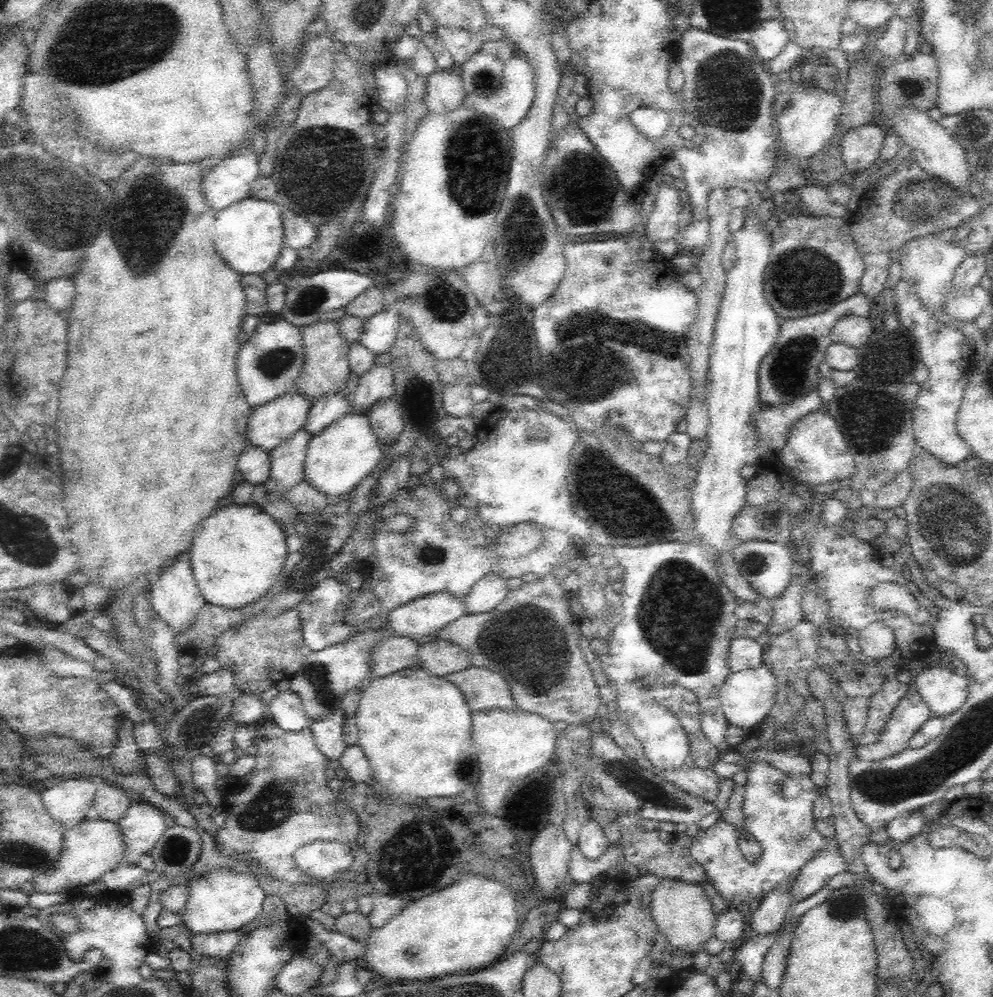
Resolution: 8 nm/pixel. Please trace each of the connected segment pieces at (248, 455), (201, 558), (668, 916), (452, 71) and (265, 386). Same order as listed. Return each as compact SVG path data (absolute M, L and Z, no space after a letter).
M248 446L238 456L237 472L240 472L246 483L262 486L269 480L271 461L269 452L256 446Z
M252 503L230 505L216 510L202 524L202 532L196 532L187 557L190 561L194 581L206 603L216 604L226 608L244 608L252 602L266 596L278 577L283 572L288 552L286 535L272 516L269 516L260 506Z
M663 878L658 880L651 892L650 914L657 930L664 934L670 943L670 949L679 950L683 955L694 955L702 950L703 944L714 935L716 915L714 907L702 885L687 883L681 880Z
M457 67L433 72L427 78L424 101L431 114L446 114L463 106L467 92Z
M284 319L278 322L261 323L240 346L236 354L236 372L246 402L255 409L285 394L296 394L296 379L300 376L305 361L301 327Z

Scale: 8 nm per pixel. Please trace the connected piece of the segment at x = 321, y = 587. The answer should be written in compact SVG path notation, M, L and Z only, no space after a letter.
M328 577L319 582L298 604L300 620L302 621L303 639L310 650L316 652L330 646L347 641L356 636L356 626L345 621L344 597L351 588L346 582L340 582L336 577Z

